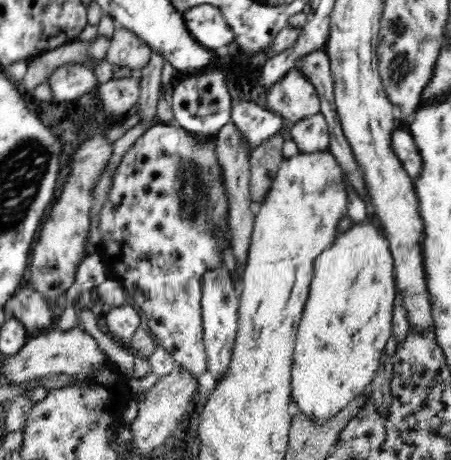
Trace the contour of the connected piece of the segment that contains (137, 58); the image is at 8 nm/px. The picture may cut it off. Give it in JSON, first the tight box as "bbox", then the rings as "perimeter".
{"bbox":[103,27,151,71],"perimeter":[[[117,27],[109,42],[103,45],[106,60],[113,66],[139,71],[151,59],[151,50],[135,34],[125,28]]]}

